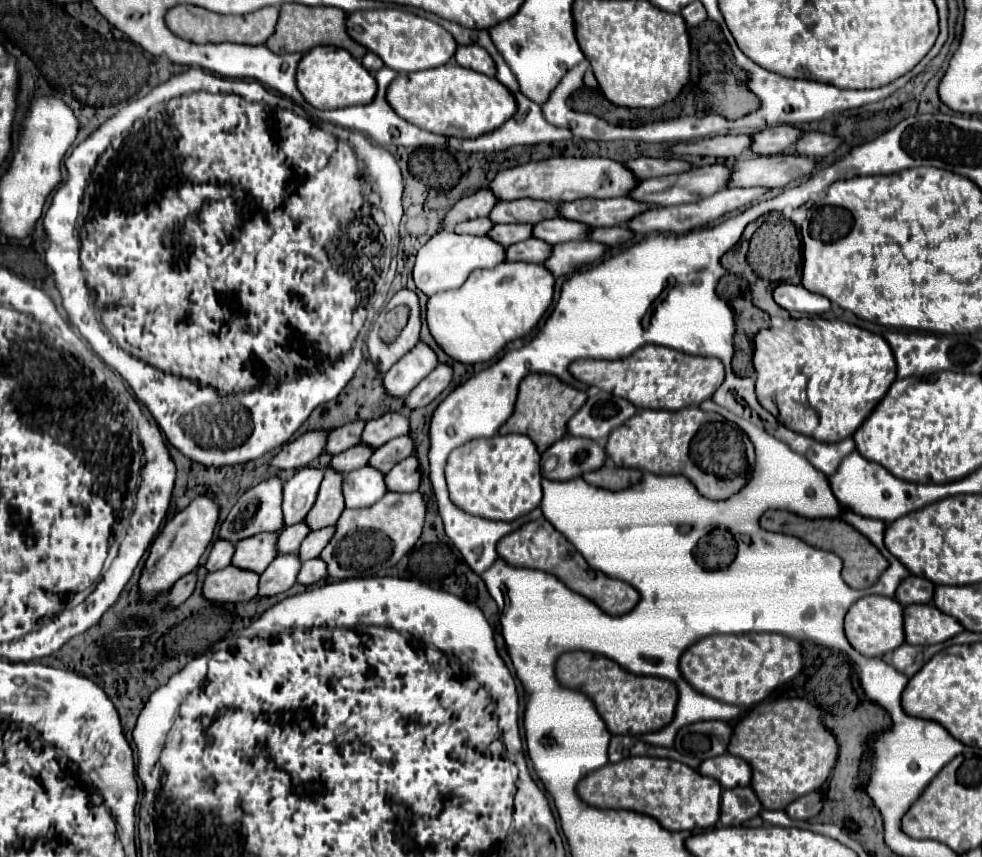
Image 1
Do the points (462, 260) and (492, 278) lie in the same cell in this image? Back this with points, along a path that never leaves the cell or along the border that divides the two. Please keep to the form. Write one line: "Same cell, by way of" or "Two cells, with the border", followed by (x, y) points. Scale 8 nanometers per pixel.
Two cells, with the border (429, 298), (445, 290), (459, 289), (476, 269), (493, 269), (496, 265), (505, 262)

